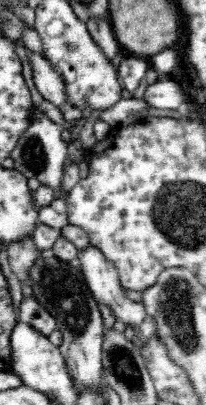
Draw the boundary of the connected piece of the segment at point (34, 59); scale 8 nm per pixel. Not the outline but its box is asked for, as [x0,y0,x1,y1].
[28,51,69,111]

